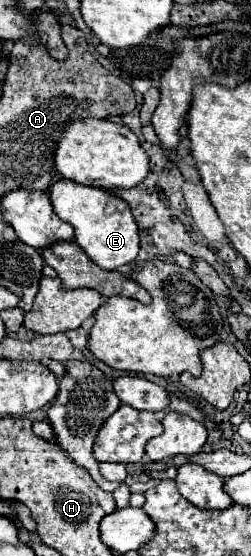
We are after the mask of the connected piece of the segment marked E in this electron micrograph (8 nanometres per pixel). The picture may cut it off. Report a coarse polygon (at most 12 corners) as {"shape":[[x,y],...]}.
{"shape":[[67,179],[53,211],[101,269],[131,263],[139,229],[105,189]]}

